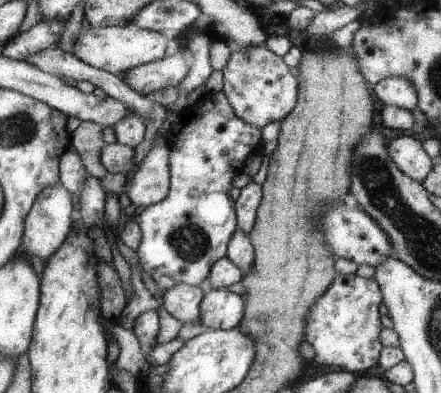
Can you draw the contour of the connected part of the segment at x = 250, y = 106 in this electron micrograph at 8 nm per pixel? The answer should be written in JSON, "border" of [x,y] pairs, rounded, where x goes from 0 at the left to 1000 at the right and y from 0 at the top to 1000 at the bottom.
{"border":[[[533,107],[515,109],[519,153],[503,178],[503,234],[528,288],[558,316],[592,328],[605,313],[637,308],[671,265],[673,204],[639,148],[594,117],[542,127]]]}

